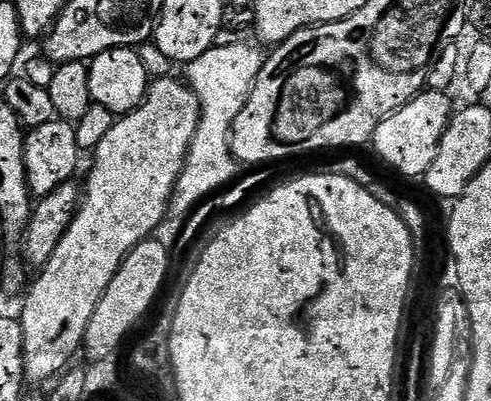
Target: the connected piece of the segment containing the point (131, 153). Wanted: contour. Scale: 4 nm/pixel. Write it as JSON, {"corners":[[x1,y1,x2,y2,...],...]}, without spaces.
{"corners":[[172,75,154,79,145,100,135,110,114,119,107,138,103,138,92,153,93,169,89,172,89,181,83,184,81,206,67,234,63,234,63,242,55,246,55,254,51,254,45,267,40,269,38,276,41,277,34,282,33,289,32,284,28,289,25,309,19,313,23,326,25,374,30,381,60,377,70,367,69,359,82,351,87,322,91,322,99,298,103,298,107,286,111,286,111,278,115,278,129,251,150,239,156,233,153,231,164,222,165,215,170,215,177,179,181,176,201,114,200,102,189,85,173,79]]}

